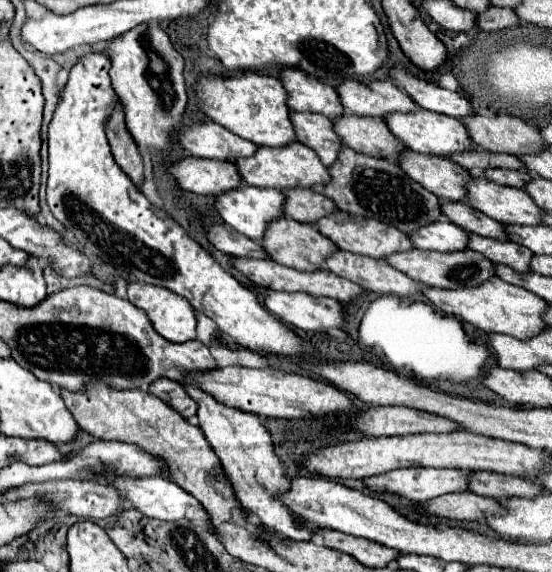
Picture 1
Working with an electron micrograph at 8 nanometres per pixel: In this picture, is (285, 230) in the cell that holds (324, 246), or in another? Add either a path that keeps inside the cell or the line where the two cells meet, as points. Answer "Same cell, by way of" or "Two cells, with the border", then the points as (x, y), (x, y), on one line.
Same cell, by way of (303, 249)

